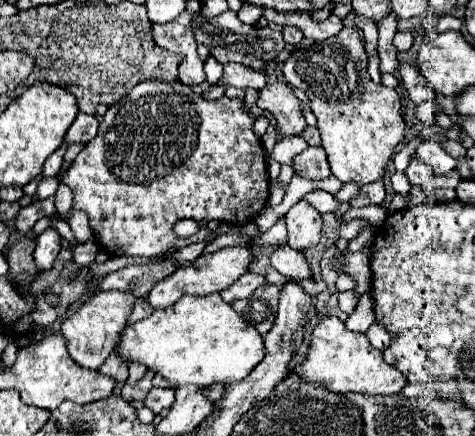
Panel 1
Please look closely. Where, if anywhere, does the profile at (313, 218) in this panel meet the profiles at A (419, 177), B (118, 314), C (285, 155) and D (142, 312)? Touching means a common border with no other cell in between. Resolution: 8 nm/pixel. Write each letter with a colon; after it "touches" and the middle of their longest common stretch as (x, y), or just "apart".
A: apart
B: apart
C: apart
D: apart

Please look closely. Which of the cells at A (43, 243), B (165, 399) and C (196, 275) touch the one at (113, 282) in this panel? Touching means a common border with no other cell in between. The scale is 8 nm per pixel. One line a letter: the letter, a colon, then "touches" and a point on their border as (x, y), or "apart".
A: apart
B: apart
C: touches (161, 279)

